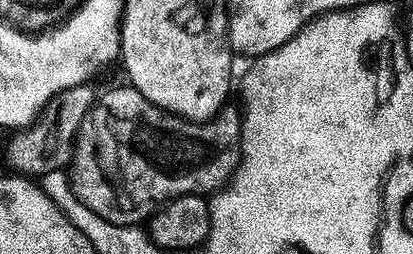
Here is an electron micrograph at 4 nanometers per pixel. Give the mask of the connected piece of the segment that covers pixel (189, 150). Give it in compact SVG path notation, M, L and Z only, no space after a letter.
M132 85L125 87L113 87L110 91L100 92L99 98L94 102L93 107L83 117L80 129L77 130L77 137L73 141L73 157L67 168L69 183L73 187L75 197L87 205L99 217L103 217L108 223L115 225L141 225L146 222L152 215L157 212L157 208L165 206L170 199L176 199L179 195L200 195L208 196L210 193L216 193L229 182L230 177L237 171L237 166L241 163L241 112L236 106L226 105L217 112L211 119L205 120L204 123L195 123L192 119L184 119L178 115L172 115L169 111L164 111L162 107L156 107L143 93L139 93Z

